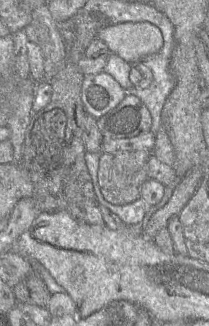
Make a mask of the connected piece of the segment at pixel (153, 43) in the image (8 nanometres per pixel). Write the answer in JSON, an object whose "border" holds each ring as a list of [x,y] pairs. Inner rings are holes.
{"border":[[[148,21],[107,24],[96,37],[106,43],[111,53],[130,64],[158,53],[164,42],[160,29]]]}

